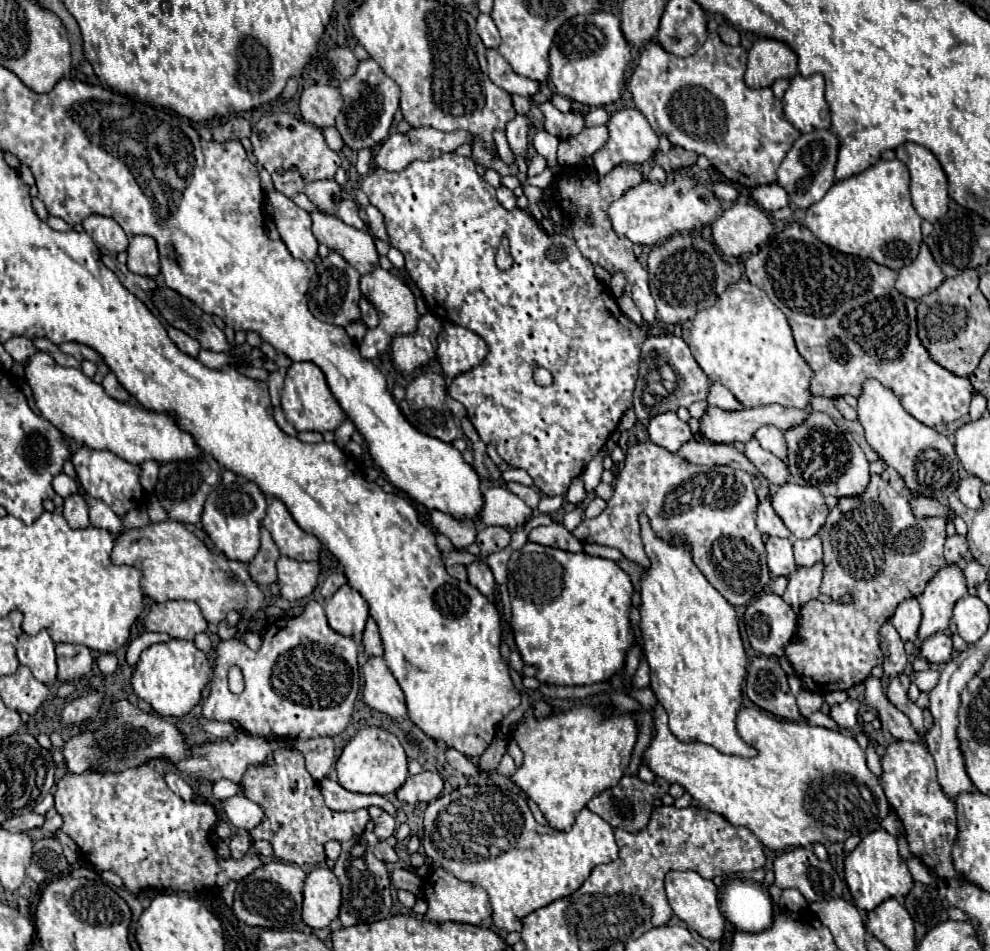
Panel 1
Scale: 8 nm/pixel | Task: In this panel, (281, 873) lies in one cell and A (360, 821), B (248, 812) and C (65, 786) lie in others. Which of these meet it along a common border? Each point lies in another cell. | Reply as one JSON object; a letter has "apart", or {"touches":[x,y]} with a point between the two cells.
{"A":{"touches":[289,862]},"B":"apart","C":{"touches":[252,871]}}

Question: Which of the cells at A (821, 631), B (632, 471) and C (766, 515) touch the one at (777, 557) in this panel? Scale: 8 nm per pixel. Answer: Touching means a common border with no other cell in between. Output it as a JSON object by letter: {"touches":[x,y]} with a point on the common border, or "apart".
{"A":"apart","B":{"touches":[766,561]},"C":{"touches":[779,537]}}

